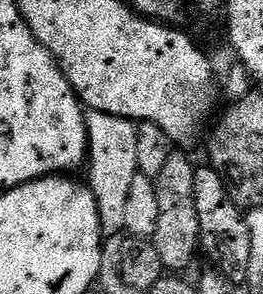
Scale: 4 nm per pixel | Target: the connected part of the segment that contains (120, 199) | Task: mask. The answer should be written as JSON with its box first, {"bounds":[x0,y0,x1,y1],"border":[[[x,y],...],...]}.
{"bounds":[85,110,139,235],"border":[[[89,110],[85,116],[89,137],[87,185],[95,196],[99,208],[102,235],[121,234],[125,230],[127,198],[139,178],[137,169],[137,126],[128,118],[111,116],[107,112]]]}

